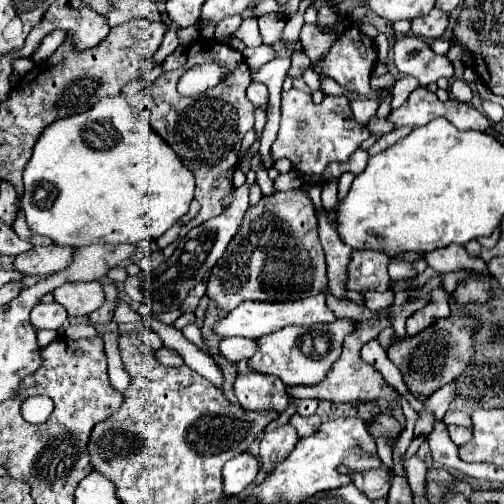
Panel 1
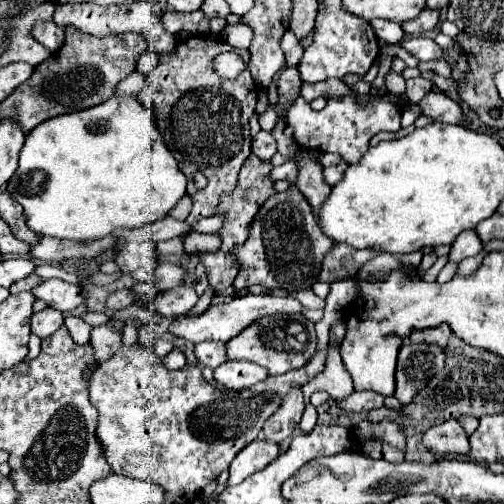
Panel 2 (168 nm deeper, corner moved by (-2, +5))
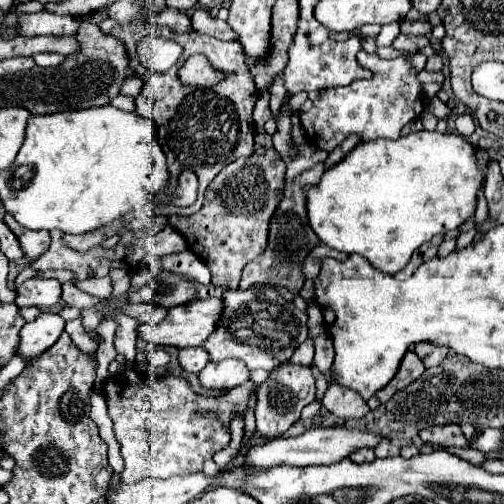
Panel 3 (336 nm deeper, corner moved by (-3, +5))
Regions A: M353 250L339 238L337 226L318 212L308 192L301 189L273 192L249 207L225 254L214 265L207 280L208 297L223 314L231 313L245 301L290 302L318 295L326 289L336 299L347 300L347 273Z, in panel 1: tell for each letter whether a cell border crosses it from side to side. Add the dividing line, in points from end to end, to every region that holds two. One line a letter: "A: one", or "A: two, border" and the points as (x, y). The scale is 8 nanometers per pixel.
A: two, border (317, 211), (318, 236), (324, 252), (328, 288)

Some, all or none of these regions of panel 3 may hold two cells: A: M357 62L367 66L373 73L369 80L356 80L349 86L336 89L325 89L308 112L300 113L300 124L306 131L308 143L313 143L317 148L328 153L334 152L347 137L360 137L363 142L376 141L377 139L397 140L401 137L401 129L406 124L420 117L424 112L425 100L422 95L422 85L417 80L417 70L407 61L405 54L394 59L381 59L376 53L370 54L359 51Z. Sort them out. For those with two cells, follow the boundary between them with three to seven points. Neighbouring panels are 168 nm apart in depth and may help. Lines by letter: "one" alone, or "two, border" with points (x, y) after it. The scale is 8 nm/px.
A: one

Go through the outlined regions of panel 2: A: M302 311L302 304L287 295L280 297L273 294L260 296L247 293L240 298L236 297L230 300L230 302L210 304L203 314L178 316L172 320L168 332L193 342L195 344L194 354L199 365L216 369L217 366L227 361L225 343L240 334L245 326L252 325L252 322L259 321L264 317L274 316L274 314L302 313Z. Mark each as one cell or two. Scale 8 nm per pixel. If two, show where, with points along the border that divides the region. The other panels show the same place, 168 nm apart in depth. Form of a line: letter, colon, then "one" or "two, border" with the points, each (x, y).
A: two, border (224, 343), (222, 341), (204, 340), (199, 341), (195, 345)

